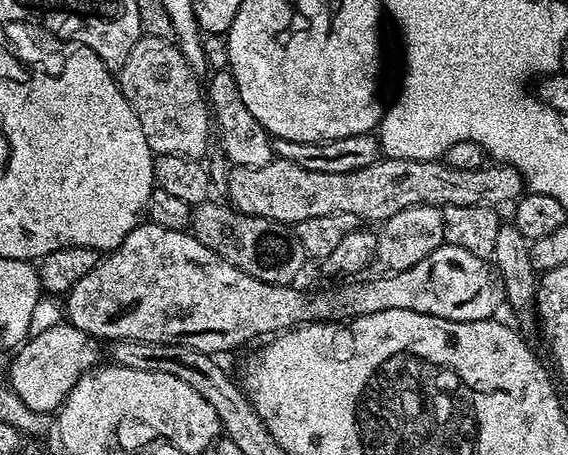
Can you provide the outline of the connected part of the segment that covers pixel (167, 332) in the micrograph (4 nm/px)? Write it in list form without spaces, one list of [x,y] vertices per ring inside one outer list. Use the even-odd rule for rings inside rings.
[[[140,222],[137,227],[120,242],[119,247],[114,249],[110,254],[104,255],[99,261],[99,265],[93,270],[89,270],[89,274],[85,274],[85,278],[81,278],[81,282],[77,282],[77,286],[73,286],[70,292],[66,293],[67,300],[67,316],[66,319],[77,330],[85,330],[85,334],[96,338],[102,338],[107,342],[116,340],[140,340],[141,342],[161,342],[162,344],[184,344],[187,348],[192,348],[198,352],[206,352],[208,354],[219,354],[215,352],[231,352],[234,348],[242,346],[246,340],[251,340],[254,336],[266,337],[268,334],[278,334],[284,330],[290,330],[301,324],[309,324],[312,322],[331,322],[346,321],[348,318],[364,316],[365,314],[377,314],[381,310],[393,310],[400,308],[401,310],[413,310],[417,314],[429,314],[437,318],[445,318],[453,322],[461,321],[481,321],[492,319],[499,306],[503,306],[505,302],[505,288],[503,279],[498,269],[492,261],[486,257],[473,255],[469,250],[464,250],[461,246],[453,246],[444,243],[437,250],[433,250],[433,254],[429,254],[425,258],[421,258],[421,262],[417,262],[417,266],[409,266],[409,270],[404,272],[392,272],[390,274],[379,274],[376,280],[367,280],[364,284],[355,284],[359,282],[347,282],[344,288],[335,288],[332,292],[302,292],[299,286],[284,286],[281,284],[266,284],[264,280],[253,278],[249,274],[245,274],[237,266],[233,266],[227,260],[223,260],[213,250],[206,248],[203,243],[196,240],[190,231],[169,230],[165,226],[157,226],[150,222]]]

